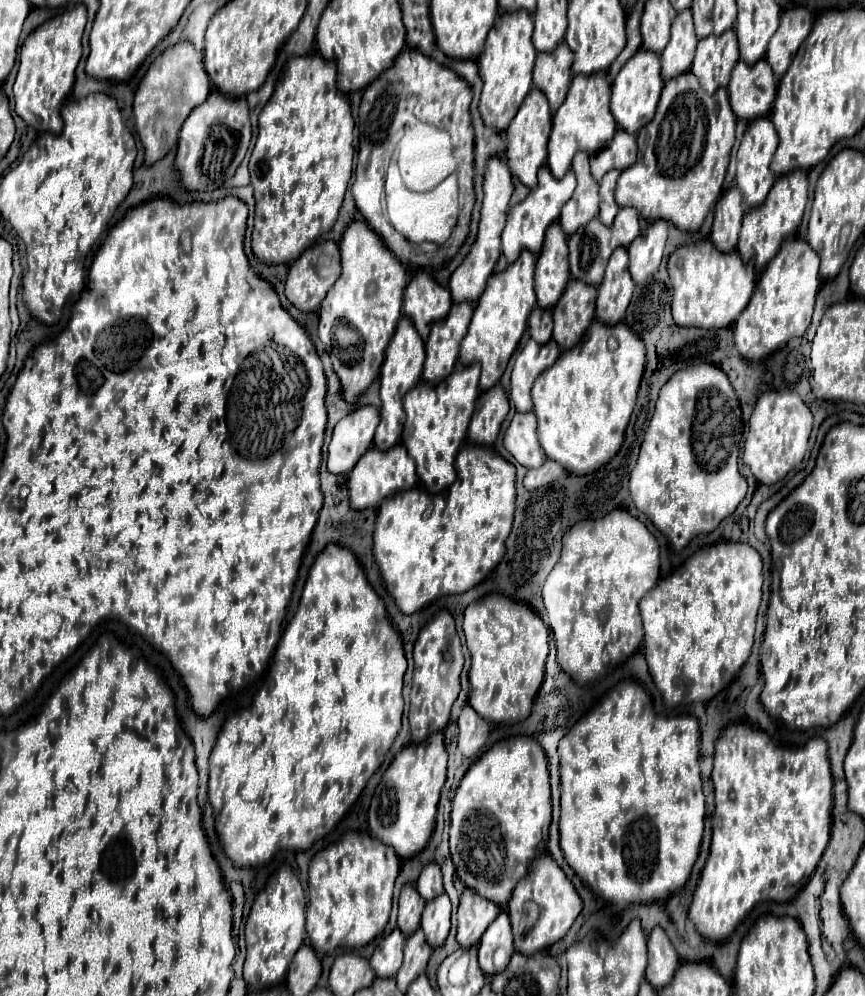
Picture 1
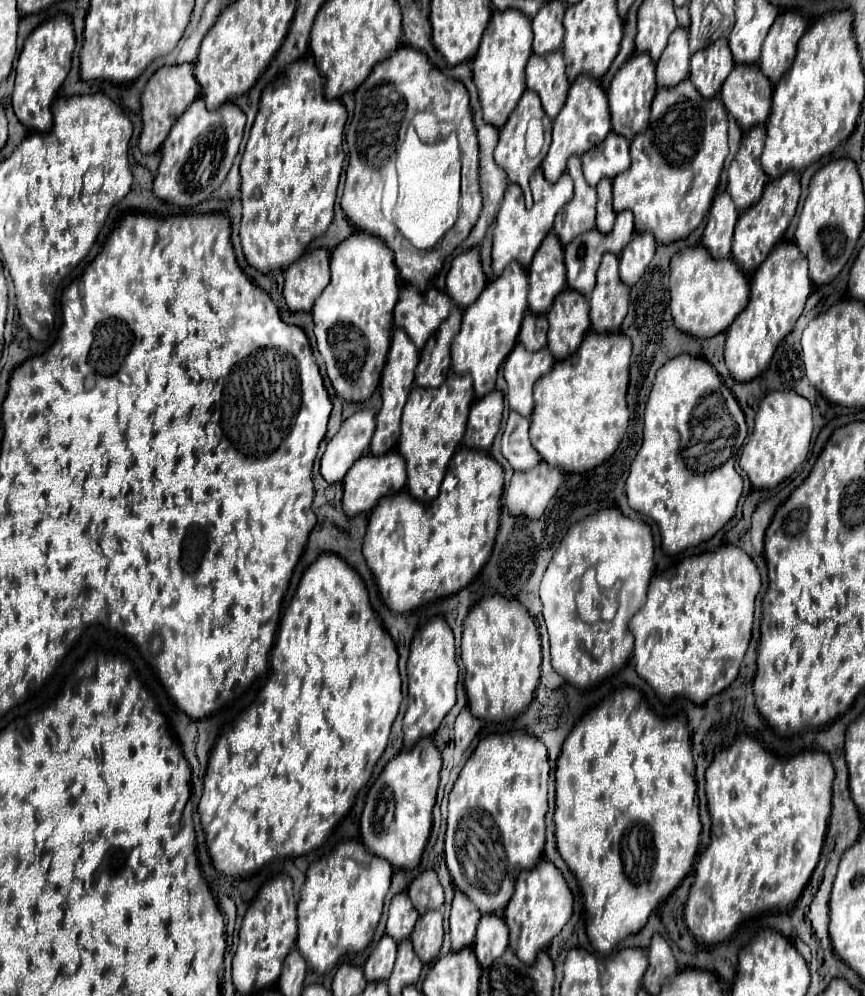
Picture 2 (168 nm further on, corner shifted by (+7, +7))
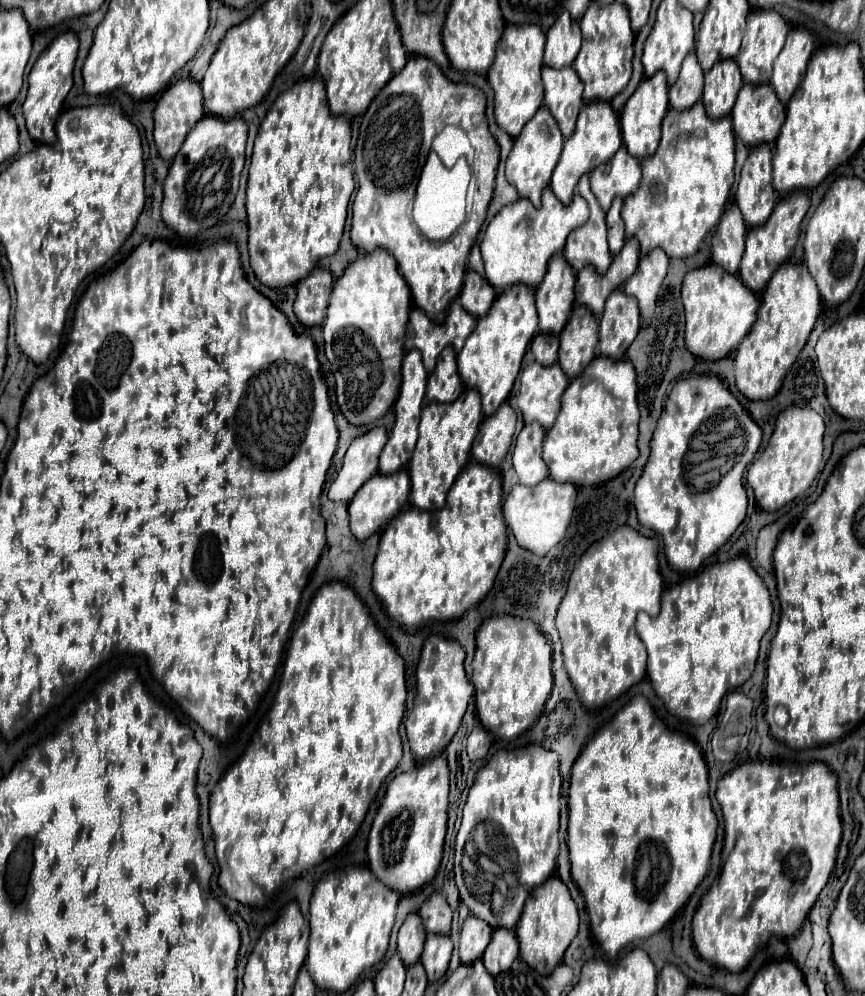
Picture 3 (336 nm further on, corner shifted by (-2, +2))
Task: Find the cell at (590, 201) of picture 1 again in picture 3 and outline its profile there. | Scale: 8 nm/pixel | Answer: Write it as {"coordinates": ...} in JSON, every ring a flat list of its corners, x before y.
{"coordinates":[[581,176,577,184,577,192,587,200,591,216,581,226,575,228,569,234,569,240,565,244,565,258,567,262,579,270,585,264,591,264,597,268,597,272,605,272,611,264,611,252,607,246,607,226,605,226,605,212,599,208,597,198,593,196,589,188,589,176]]}

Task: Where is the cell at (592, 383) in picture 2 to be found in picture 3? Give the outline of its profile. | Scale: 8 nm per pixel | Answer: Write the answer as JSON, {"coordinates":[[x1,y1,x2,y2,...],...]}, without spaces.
{"coordinates":[[593,358,581,376,569,380,561,396,561,410,543,440,543,460,555,482,593,486,621,474,635,462,637,452,637,384,635,368,627,358]]}

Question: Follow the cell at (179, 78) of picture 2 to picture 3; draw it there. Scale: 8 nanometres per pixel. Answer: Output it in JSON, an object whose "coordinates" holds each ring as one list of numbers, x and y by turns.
{"coordinates":[[177,80,173,86,165,88,165,92,157,100,157,106,155,106,155,112,153,112,155,146,157,146,157,152,159,152,159,156,163,160,171,160,175,156,175,152,181,148,185,136,195,126,195,122,203,118,203,114,205,114,203,96,201,96,201,86,197,82,193,82,193,80]]}

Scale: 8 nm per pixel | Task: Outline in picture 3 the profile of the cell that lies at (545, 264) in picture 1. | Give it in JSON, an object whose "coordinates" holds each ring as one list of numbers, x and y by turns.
{"coordinates":[[557,252,557,256,549,260,547,274,537,286,535,298,539,314,539,332,559,334,569,318,575,300,575,270,565,260,563,252]]}

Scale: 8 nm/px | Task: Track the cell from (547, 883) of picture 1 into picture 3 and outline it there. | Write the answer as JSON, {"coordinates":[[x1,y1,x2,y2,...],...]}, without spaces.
{"coordinates":[[551,876,549,880,545,880,545,884,533,888,533,892,529,894,529,900,525,902,521,920,515,928,515,934,519,940,519,956,533,970,547,976,561,962,563,952,567,950,571,940,577,936,577,928,579,928,579,914,569,894,569,888,563,884,559,876]]}

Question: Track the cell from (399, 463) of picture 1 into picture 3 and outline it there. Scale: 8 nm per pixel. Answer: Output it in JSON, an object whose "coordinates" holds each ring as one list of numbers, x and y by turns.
{"coordinates":[[399,470,389,476,385,474,373,476,373,480,369,480,369,484,365,484,365,488,361,488,361,492,357,492,357,496,353,496,353,500,349,502,351,532,355,534,355,538,365,540,373,532,381,532,387,526,387,522,393,516,397,516,401,508,409,502,409,492,411,492,411,480,407,470]]}

